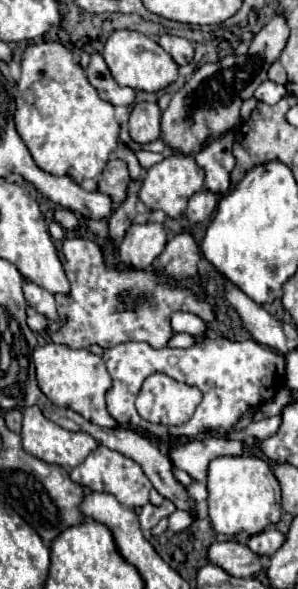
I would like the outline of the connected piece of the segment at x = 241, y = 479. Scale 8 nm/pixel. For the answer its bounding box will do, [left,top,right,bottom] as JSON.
[208,455,280,535]

